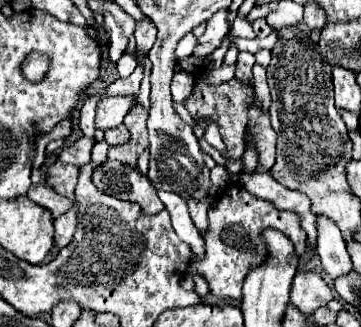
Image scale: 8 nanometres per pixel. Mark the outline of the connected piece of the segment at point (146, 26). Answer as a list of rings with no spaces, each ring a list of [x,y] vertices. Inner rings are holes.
[[[137,22],[135,38],[137,38],[137,48],[139,52],[148,53],[155,44],[157,28],[153,22]]]

